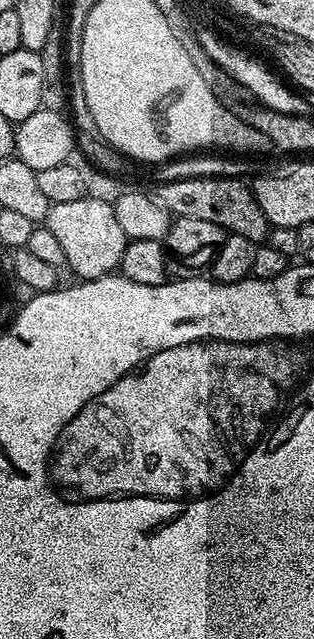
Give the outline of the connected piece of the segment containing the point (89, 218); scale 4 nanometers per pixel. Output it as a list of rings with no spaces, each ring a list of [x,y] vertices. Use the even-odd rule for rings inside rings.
[[[85,195],[77,202],[61,202],[50,205],[45,227],[61,242],[65,250],[65,264],[83,280],[99,280],[118,269],[129,243],[121,222],[117,222],[115,205],[109,200],[98,200]]]

